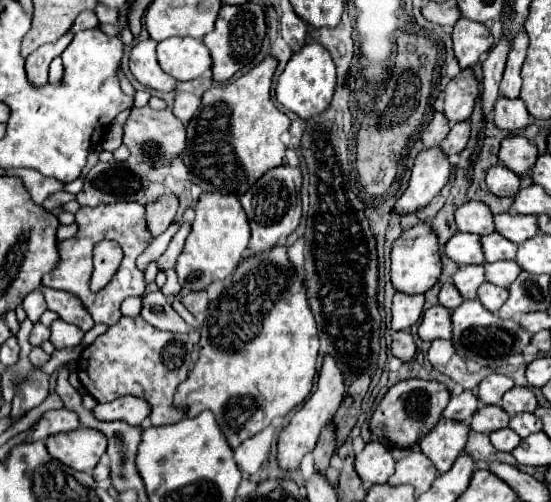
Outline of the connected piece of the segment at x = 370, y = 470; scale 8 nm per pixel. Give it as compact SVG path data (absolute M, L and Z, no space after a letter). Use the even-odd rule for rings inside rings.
M370 441L356 455L354 469L364 483L372 483L372 485L386 483L388 477L394 473L396 460L412 451L420 451L419 444L408 449L394 449L388 445L382 445L380 441Z

